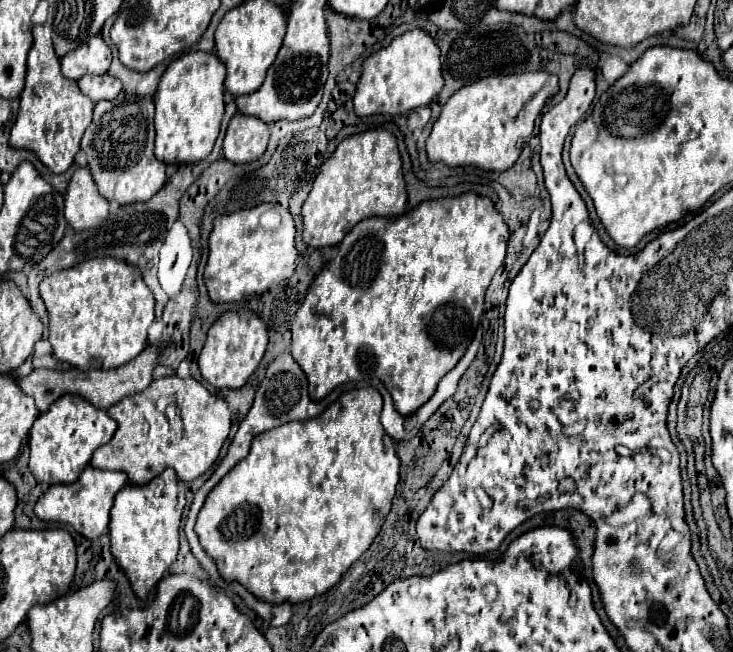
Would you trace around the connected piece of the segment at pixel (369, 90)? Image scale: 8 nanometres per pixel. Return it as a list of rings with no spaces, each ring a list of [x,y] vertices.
[[[415,28],[397,36],[387,48],[371,54],[363,62],[363,74],[353,96],[359,116],[371,114],[405,114],[417,106],[431,102],[443,88],[443,72],[439,62],[441,50],[427,30]]]

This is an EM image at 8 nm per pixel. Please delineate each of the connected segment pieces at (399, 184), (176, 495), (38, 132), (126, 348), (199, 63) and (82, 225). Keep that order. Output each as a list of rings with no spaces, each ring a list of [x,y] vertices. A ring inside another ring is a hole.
[[[373,128],[347,136],[323,162],[303,204],[303,240],[323,248],[339,244],[345,234],[369,216],[399,216],[407,210],[407,188],[393,132]]]
[[[167,468],[145,486],[127,484],[113,502],[109,522],[111,552],[117,558],[119,566],[125,570],[131,588],[139,598],[147,596],[147,592],[165,576],[165,572],[177,558],[179,524],[185,508],[183,486],[185,484],[177,478],[175,470]]]
[[[33,30],[33,46],[27,56],[27,80],[21,92],[21,106],[17,120],[11,128],[11,146],[33,150],[41,162],[53,172],[63,174],[79,152],[81,134],[91,122],[93,102],[79,90],[77,82],[65,78],[59,70],[59,58],[53,52],[51,36],[47,30]]]
[[[91,258],[73,268],[53,272],[41,282],[41,298],[49,312],[49,342],[55,358],[79,370],[105,370],[127,364],[145,348],[147,330],[155,320],[155,300],[137,266],[113,258]]]
[[[185,52],[169,64],[155,94],[155,156],[165,164],[205,160],[217,140],[225,108],[225,64],[215,52]]]
[[[87,166],[75,170],[65,192],[65,200],[65,218],[77,232],[99,226],[109,214],[109,202],[101,198]]]

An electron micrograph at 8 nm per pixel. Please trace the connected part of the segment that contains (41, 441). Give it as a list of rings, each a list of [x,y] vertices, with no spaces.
[[[65,394],[45,414],[39,414],[29,432],[29,470],[41,484],[71,484],[85,470],[91,454],[113,438],[115,430],[117,422],[105,410],[75,394]]]

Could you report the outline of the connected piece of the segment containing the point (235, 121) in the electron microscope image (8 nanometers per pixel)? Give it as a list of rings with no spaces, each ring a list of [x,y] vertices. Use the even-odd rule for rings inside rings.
[[[235,114],[223,140],[223,154],[235,164],[247,164],[267,150],[267,142],[269,126],[265,122],[253,116]]]

